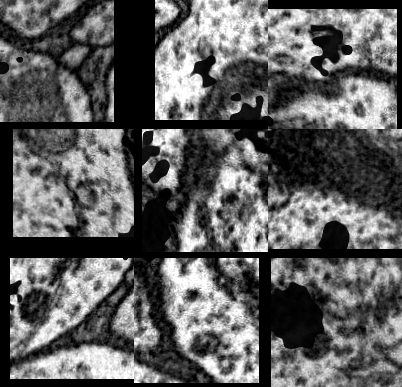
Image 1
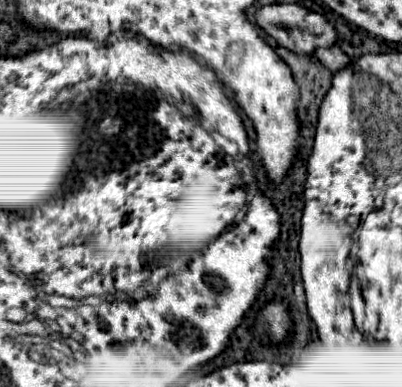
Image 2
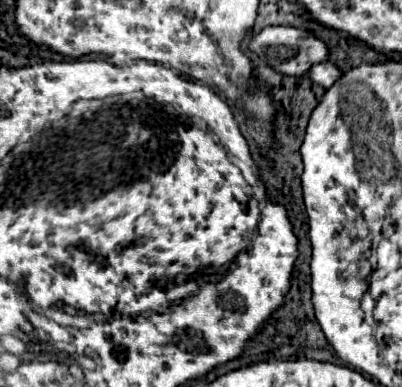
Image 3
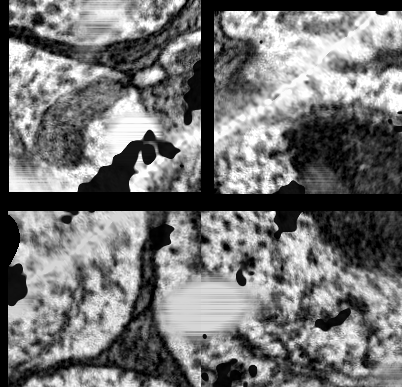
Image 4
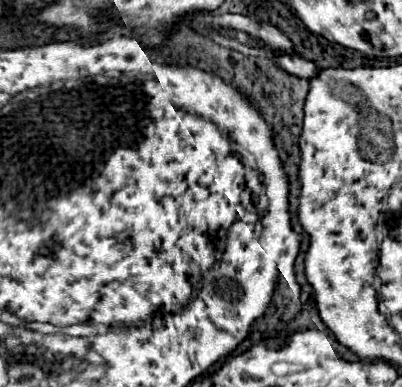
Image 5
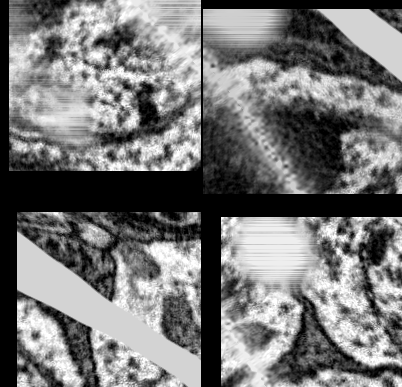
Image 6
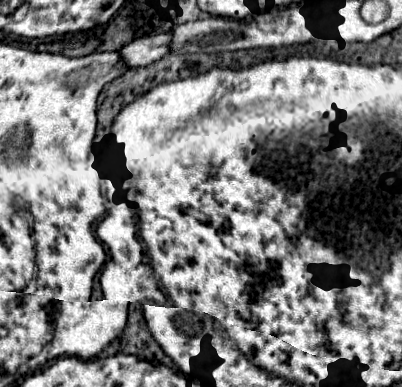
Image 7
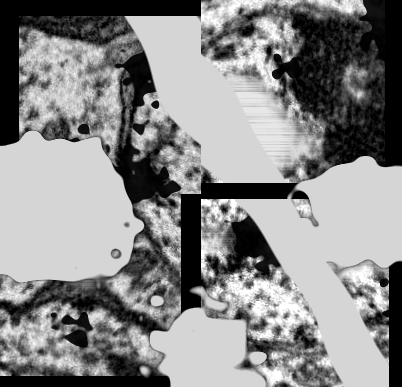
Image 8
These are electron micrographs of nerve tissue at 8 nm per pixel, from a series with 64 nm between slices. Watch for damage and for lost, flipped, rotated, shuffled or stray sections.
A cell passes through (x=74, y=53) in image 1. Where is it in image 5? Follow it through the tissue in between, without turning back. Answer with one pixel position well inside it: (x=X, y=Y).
(x=294, y=64)

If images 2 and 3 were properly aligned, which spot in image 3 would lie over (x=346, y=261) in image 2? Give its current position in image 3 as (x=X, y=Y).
(x=360, y=279)

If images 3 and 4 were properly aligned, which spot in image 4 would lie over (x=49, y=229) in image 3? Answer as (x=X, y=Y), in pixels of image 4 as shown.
(x=377, y=291)

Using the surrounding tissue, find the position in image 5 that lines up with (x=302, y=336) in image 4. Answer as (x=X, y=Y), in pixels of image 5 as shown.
(x=125, y=284)

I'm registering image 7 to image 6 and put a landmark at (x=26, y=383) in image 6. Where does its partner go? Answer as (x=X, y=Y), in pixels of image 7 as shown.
(x=176, y=166)

